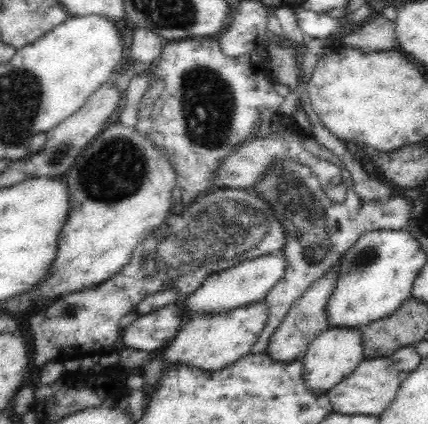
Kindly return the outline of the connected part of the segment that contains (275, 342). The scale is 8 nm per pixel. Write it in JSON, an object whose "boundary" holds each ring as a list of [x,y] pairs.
{"boundary":[[[341,259],[335,262],[321,278],[316,279],[315,283],[312,283],[305,293],[289,308],[283,321],[279,324],[279,327],[275,329],[271,339],[269,339],[269,345],[267,345],[267,354],[273,358],[273,360],[279,360],[279,362],[290,362],[291,360],[302,360],[305,357],[305,353],[309,344],[322,332],[329,328],[329,320],[327,320],[327,314],[325,314],[325,307],[327,307],[327,301],[329,301],[329,295],[337,283],[337,271],[339,271],[339,265],[341,265]]]}

